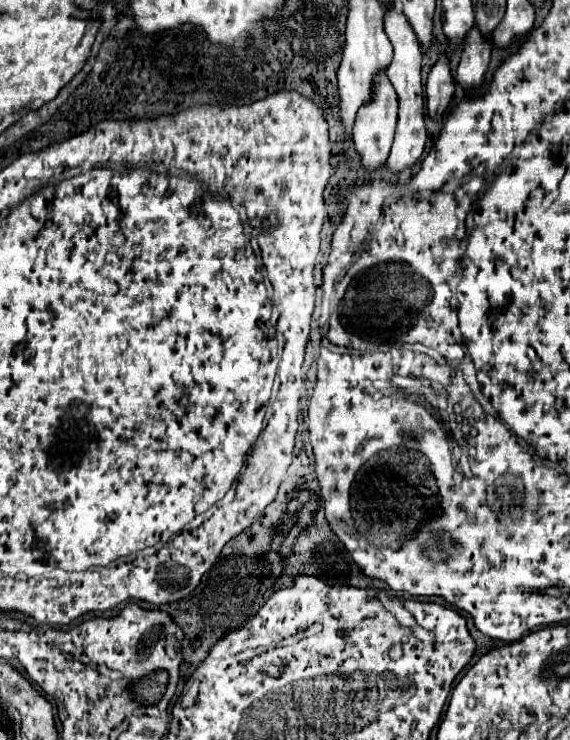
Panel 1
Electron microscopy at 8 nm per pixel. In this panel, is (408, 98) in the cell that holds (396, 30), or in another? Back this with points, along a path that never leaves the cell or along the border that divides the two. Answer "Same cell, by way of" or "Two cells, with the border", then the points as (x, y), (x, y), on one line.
Same cell, by way of (411, 83)

